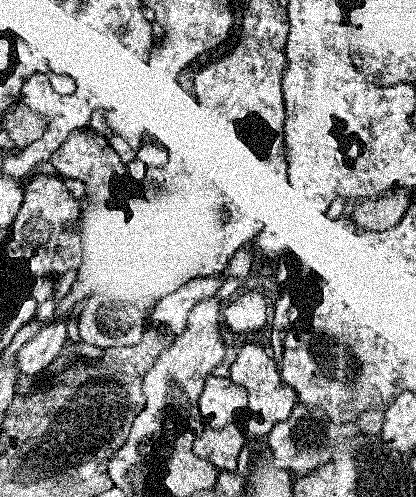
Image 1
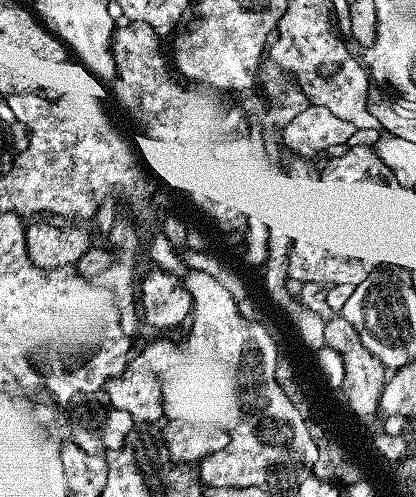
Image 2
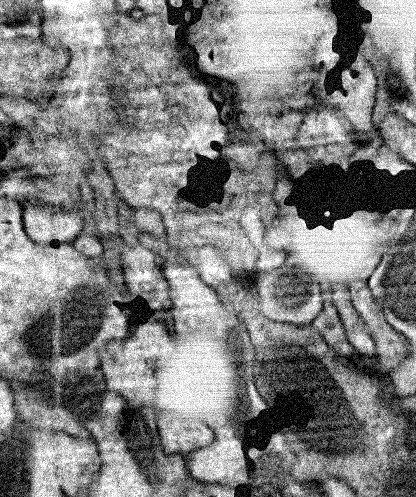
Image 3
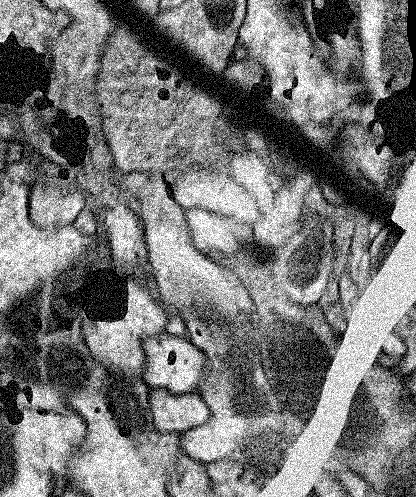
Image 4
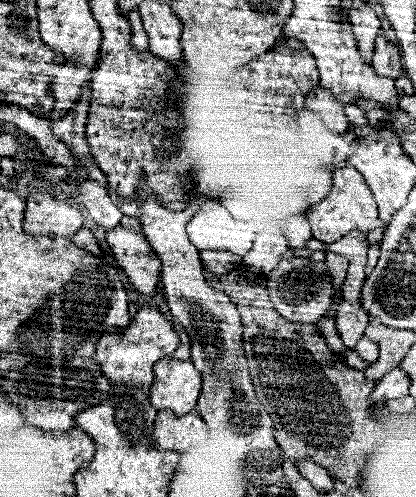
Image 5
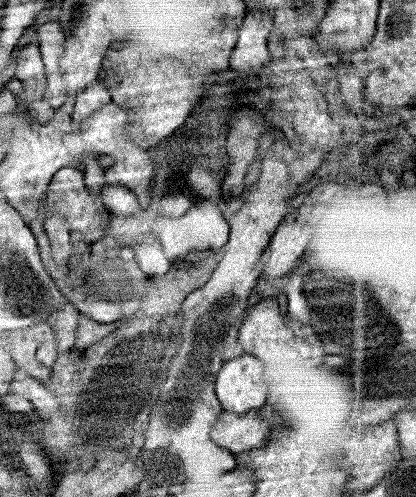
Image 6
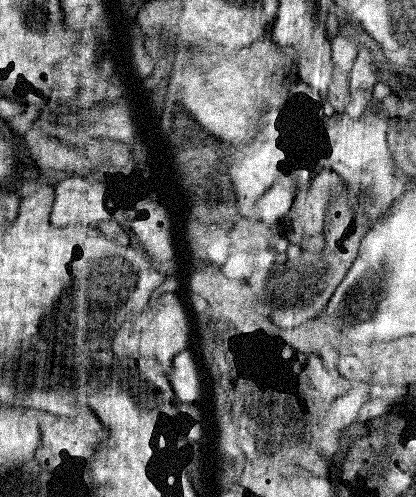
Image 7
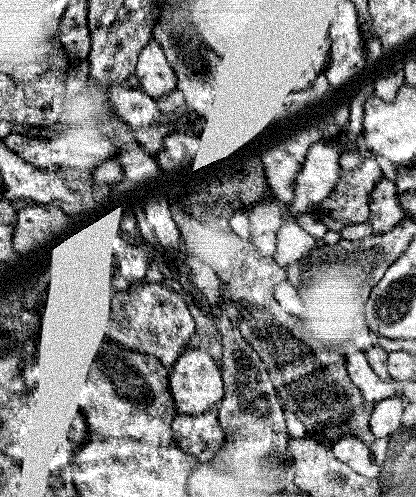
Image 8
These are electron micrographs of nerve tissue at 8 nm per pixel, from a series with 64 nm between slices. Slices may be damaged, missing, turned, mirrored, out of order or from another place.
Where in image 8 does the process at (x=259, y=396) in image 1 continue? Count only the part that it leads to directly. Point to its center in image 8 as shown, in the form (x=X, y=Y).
(x=159, y=322)

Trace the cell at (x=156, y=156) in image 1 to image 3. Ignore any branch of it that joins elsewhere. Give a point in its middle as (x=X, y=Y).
(x=246, y=157)

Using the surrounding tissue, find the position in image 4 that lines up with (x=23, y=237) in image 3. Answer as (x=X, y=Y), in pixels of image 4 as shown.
(x=28, y=225)

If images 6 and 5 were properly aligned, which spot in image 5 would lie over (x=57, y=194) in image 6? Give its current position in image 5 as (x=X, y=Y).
(x=358, y=194)

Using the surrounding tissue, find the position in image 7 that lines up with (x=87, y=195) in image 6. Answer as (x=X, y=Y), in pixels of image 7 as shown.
(x=307, y=199)

